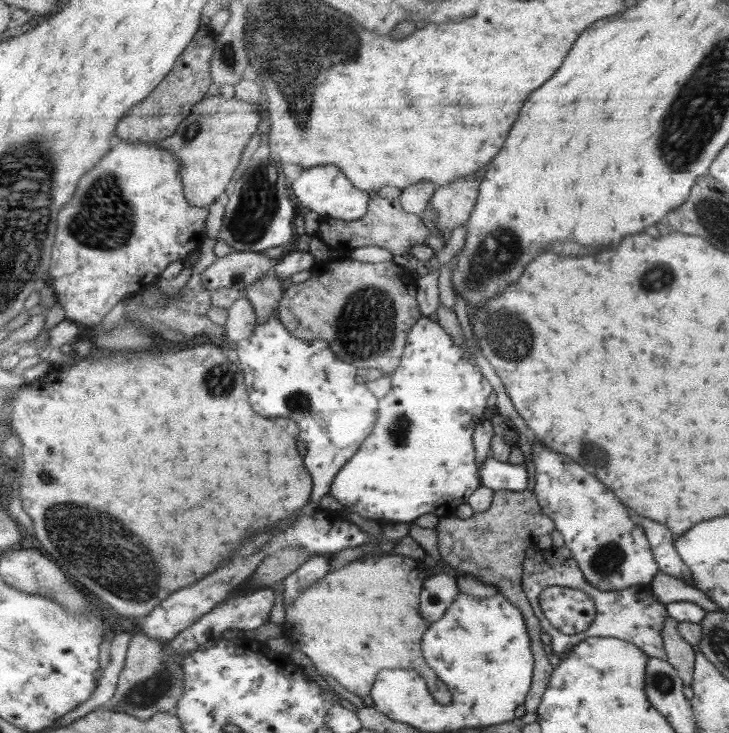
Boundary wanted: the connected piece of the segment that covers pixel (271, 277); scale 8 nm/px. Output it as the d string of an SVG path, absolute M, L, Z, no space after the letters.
M270 270L242 292L255 310L257 324L266 322L277 312L279 298L282 298L284 291L281 283L282 280Z

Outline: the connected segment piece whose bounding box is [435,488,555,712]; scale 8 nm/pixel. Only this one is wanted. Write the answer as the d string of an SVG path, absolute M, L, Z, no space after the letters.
M503 488L496 490L493 494L492 505L488 511L474 513L471 518L464 520L455 515L446 517L441 515L435 528L438 533L438 550L450 567L460 571L463 577L467 575L486 585L495 586L498 593L521 610L535 660L531 687L524 705L527 712L535 712L542 701L542 695L548 686L554 665L550 664L546 657L546 650L544 650L546 637L521 587L524 574L523 560L526 558L527 549L536 546L538 537L552 534L555 530L553 521L540 509L533 491L526 489L522 492L514 492Z

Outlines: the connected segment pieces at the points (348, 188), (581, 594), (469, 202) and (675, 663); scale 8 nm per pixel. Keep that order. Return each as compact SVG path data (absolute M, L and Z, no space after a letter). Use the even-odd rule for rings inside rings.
M314 166L302 169L298 178L290 181L290 192L298 198L302 208L316 212L320 217L332 217L345 221L361 219L367 211L371 196L356 188L342 170L336 166Z
M548 586L538 602L544 616L561 634L578 635L595 619L593 600L583 590L569 586Z
M473 175L460 177L451 184L437 186L434 190L429 202L437 210L433 222L439 230L452 231L469 219L479 193L480 181L476 181Z
M672 617L665 620L662 629L664 651L667 654L667 661L679 672L684 686L690 686L695 667L694 648L682 639L678 632L677 623Z

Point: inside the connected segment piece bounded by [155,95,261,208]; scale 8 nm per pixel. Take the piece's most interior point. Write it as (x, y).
(208, 143)

